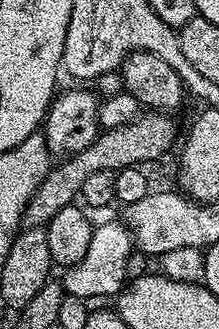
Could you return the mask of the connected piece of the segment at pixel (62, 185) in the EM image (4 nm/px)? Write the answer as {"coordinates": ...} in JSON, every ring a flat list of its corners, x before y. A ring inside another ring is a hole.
{"coordinates":[[143,112,129,124,121,128,103,130,97,138,83,151,64,157,58,164,52,165,51,171,41,180,37,192,29,196,29,204,25,204,25,212,21,223,22,229,47,227,49,220,61,212,61,208,72,205,82,191,85,180,93,172,120,170,126,166,142,167,143,162,151,162,159,158,175,142,175,122,167,112]]}

